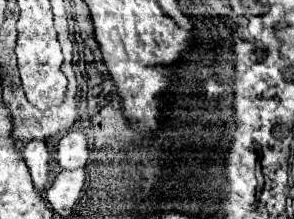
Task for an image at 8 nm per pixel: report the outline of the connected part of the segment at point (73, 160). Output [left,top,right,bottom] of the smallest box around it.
[57,130,89,170]

